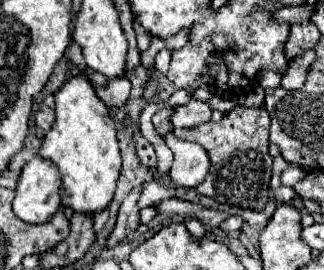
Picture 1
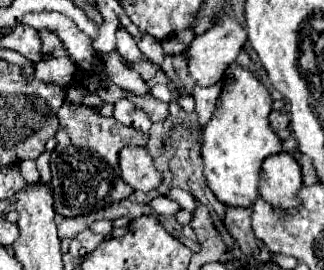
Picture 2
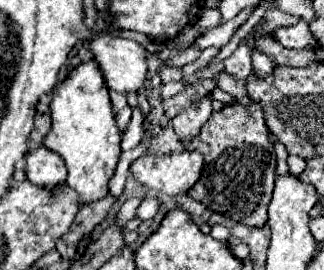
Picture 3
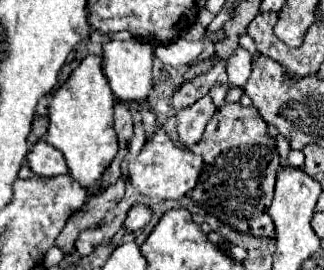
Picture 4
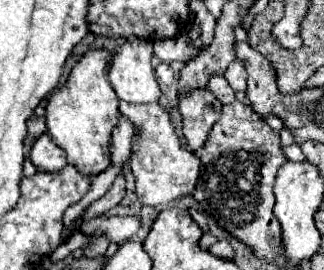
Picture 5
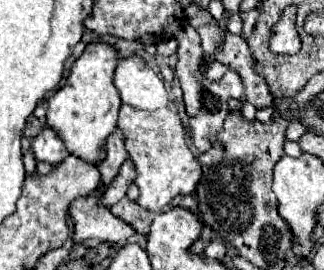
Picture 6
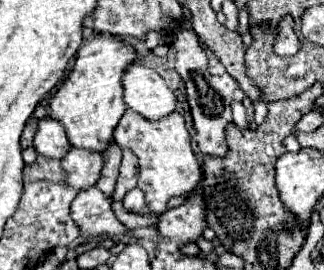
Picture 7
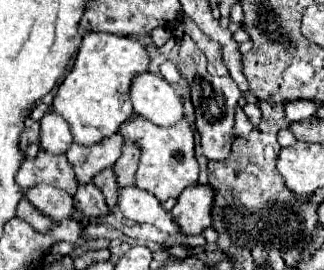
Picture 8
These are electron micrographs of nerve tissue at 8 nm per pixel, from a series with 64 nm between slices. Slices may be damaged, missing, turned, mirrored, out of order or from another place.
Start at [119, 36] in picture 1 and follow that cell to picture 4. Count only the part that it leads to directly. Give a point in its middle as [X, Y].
[128, 65]

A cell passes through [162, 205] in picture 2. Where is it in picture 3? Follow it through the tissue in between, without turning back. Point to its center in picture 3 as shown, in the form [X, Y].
[148, 209]

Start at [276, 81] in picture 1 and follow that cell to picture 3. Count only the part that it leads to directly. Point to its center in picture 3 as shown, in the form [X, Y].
[263, 65]

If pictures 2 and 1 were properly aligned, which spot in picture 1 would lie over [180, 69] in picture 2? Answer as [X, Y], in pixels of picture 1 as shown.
[143, 69]

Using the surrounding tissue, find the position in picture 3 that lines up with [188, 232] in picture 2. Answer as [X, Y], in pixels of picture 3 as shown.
[135, 232]

